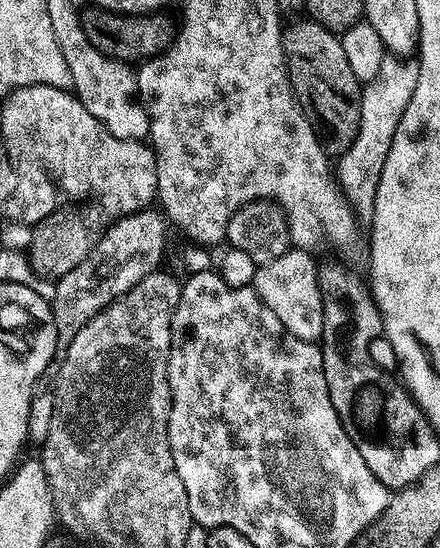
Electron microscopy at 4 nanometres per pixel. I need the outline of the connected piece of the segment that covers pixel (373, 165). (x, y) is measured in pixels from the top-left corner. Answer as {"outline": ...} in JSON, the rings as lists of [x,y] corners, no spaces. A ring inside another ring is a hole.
{"outline":[[[385,54],[382,66],[373,81],[367,83],[360,94],[360,125],[358,134],[350,146],[338,157],[334,171],[339,179],[340,188],[343,189],[351,206],[356,211],[356,218],[361,225],[371,225],[374,218],[374,198],[378,198],[378,178],[382,178],[382,166],[386,166],[386,154],[390,154],[390,142],[394,142],[394,130],[398,130],[398,122],[414,94],[414,86],[418,86],[419,63],[415,59],[405,58],[400,54]]]}

